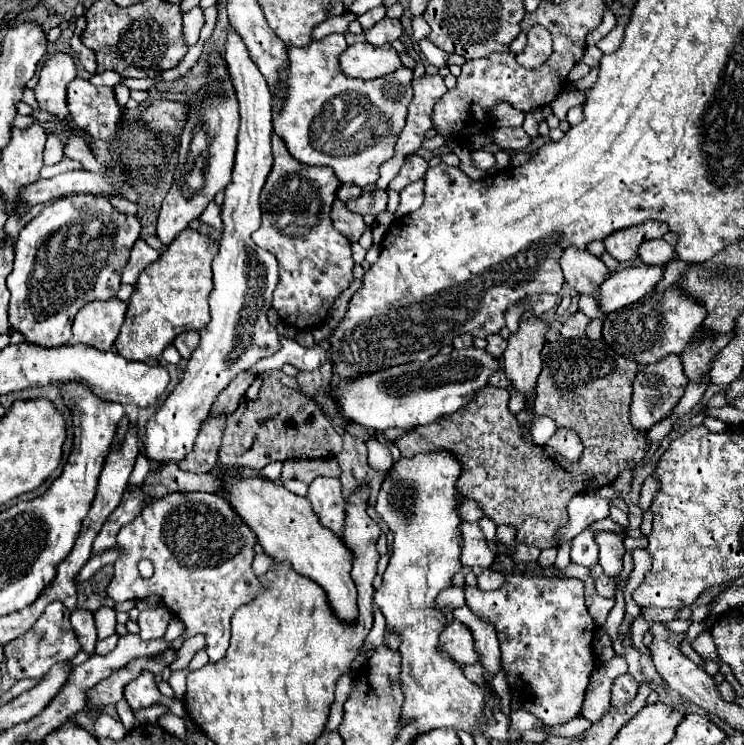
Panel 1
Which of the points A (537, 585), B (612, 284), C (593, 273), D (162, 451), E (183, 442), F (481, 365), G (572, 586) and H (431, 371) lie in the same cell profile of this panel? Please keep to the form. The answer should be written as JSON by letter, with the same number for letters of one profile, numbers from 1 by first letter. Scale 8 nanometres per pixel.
{"A":1,"B":2,"C":3,"D":4,"E":4,"F":5,"G":1,"H":5}

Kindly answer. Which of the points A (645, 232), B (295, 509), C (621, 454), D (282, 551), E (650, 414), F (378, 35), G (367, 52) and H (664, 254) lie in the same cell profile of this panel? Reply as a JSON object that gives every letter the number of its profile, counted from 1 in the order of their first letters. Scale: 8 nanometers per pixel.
{"A":1,"B":2,"C":3,"D":2,"E":4,"F":5,"G":6,"H":7}

